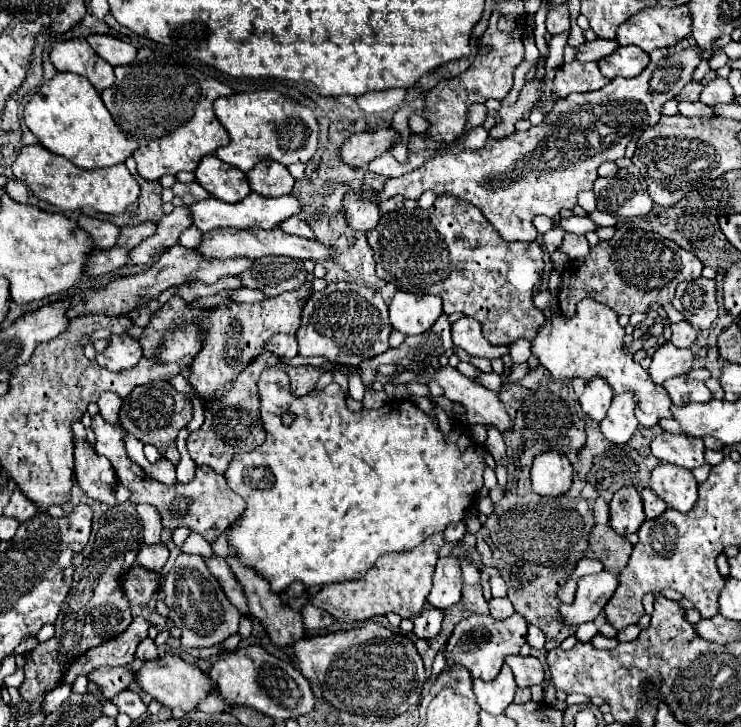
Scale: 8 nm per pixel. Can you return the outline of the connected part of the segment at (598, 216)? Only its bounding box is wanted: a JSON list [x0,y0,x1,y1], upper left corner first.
[588,210,616,226]

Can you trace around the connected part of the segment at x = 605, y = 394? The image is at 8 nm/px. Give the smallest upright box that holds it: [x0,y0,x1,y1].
[580,378,612,422]

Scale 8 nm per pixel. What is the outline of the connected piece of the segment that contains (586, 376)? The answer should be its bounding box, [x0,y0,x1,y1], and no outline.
[532,300,672,428]

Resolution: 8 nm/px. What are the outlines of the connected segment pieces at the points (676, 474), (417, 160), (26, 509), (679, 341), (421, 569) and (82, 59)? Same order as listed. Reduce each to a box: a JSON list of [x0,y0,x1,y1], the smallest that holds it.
[[650,464,698,512],[367,152,434,178],[4,488,38,524],[670,320,696,348],[310,532,446,622],[50,38,116,92]]

